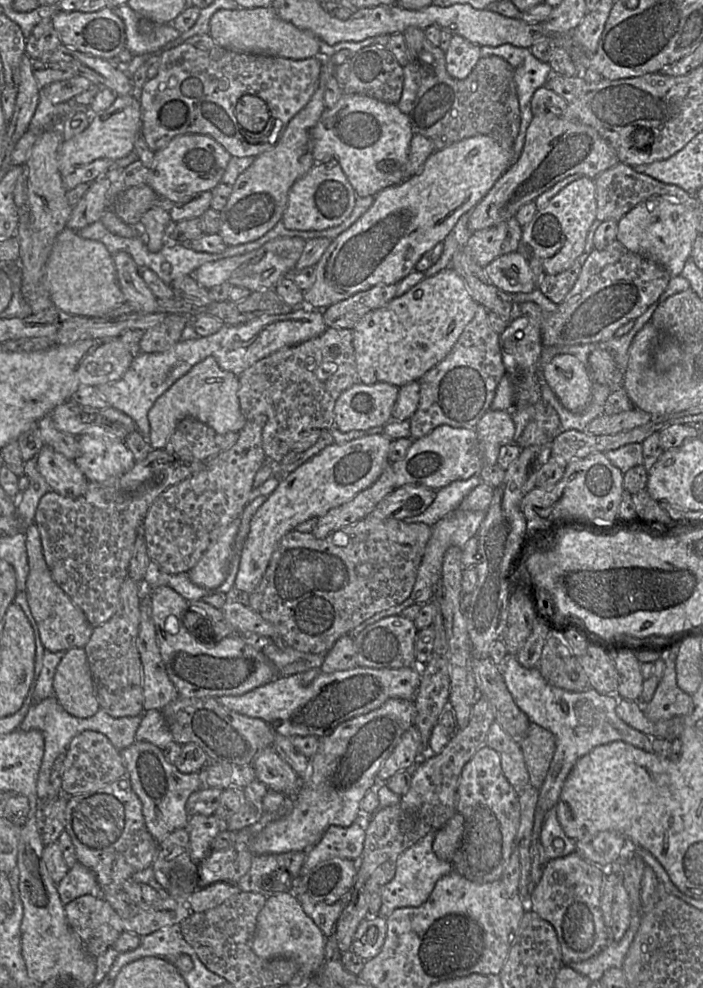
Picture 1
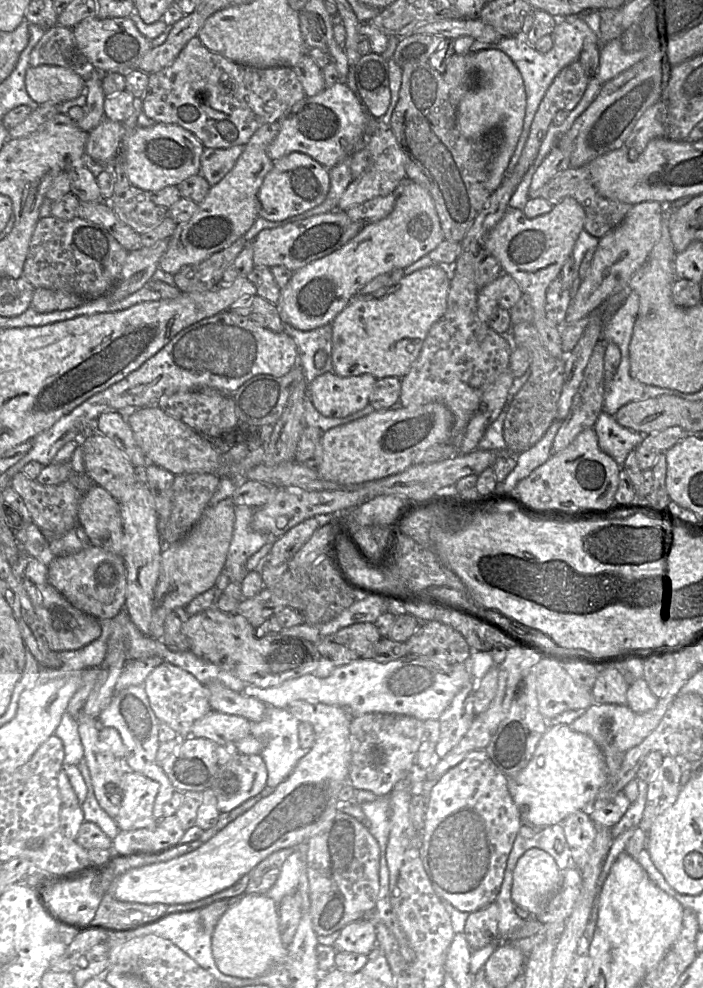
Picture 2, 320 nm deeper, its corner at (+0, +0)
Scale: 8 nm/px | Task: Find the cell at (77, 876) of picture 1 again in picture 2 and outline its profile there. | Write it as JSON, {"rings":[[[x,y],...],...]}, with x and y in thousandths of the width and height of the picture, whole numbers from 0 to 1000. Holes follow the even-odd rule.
{"rings":[[[117,769],[110,775],[124,797],[124,805],[115,816],[119,824],[119,830],[138,834],[144,840],[158,850],[161,850],[166,846],[169,838],[165,835],[162,828],[158,828],[141,815],[135,807],[128,781],[122,771]]]}

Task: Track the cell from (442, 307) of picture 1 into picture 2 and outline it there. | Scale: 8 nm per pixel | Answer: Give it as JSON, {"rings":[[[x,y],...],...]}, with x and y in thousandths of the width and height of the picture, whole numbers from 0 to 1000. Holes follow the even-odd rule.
{"rings":[[[616,267],[573,279],[558,289],[546,289],[526,298],[506,298],[474,323],[472,377],[485,383],[528,379],[535,385],[549,382],[573,383],[595,362],[613,330],[633,317],[640,294],[642,274]]]}

